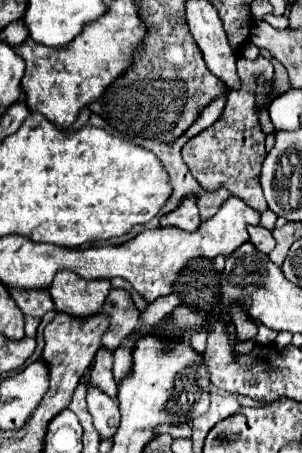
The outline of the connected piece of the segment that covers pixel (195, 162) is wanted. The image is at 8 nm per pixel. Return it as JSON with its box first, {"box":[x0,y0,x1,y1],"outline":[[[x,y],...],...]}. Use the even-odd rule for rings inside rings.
{"box":[181,56,275,212],"outline":[[[263,56],[255,60],[239,58],[237,74],[241,78],[241,88],[227,92],[227,102],[221,118],[213,126],[191,138],[181,152],[191,174],[205,190],[217,190],[219,186],[225,186],[233,196],[241,198],[247,206],[263,212],[267,210],[267,202],[263,196],[259,174],[267,150],[265,150],[265,132],[261,130],[259,124],[259,108],[255,96],[257,96],[257,80],[265,78],[267,82],[271,82],[275,78],[275,70],[271,60]]]}

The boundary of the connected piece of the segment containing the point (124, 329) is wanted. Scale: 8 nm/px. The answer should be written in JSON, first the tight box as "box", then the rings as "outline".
{"box":[103,288,139,350],"outline":[[[113,288],[103,304],[103,310],[111,314],[111,328],[103,336],[103,346],[115,350],[119,342],[133,332],[139,324],[139,310],[135,308],[131,294],[127,290]]]}

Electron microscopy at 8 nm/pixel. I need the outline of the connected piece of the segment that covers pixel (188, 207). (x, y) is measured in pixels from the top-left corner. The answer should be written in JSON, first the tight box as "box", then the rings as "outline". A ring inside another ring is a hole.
{"box":[161,196,201,232],"outline":[[[185,196],[173,212],[161,216],[161,226],[179,226],[189,232],[197,230],[199,224],[201,224],[201,218],[199,218],[197,196]]]}

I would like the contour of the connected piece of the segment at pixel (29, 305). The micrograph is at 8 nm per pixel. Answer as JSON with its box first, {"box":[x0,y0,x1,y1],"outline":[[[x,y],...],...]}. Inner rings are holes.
{"box":[9,288,53,318],"outline":[[[17,288],[9,290],[11,298],[15,300],[17,308],[25,314],[25,316],[35,316],[35,318],[43,318],[47,312],[53,312],[53,300],[49,296],[47,290],[35,290],[35,292],[19,292]]]}

